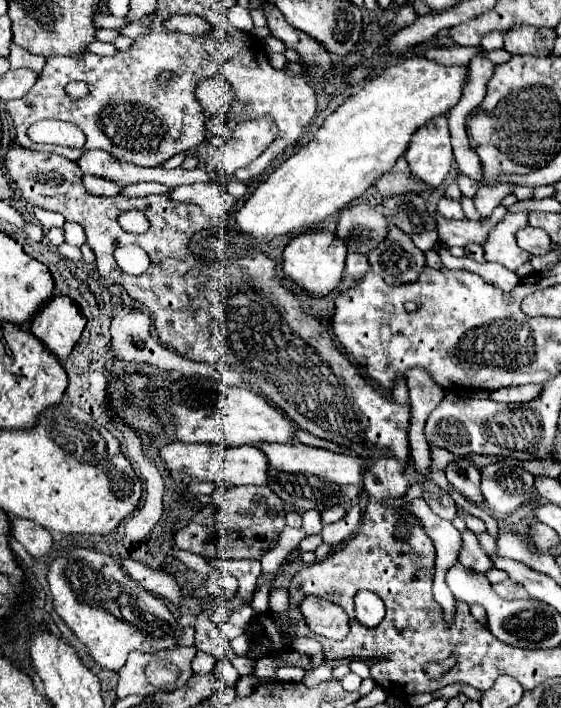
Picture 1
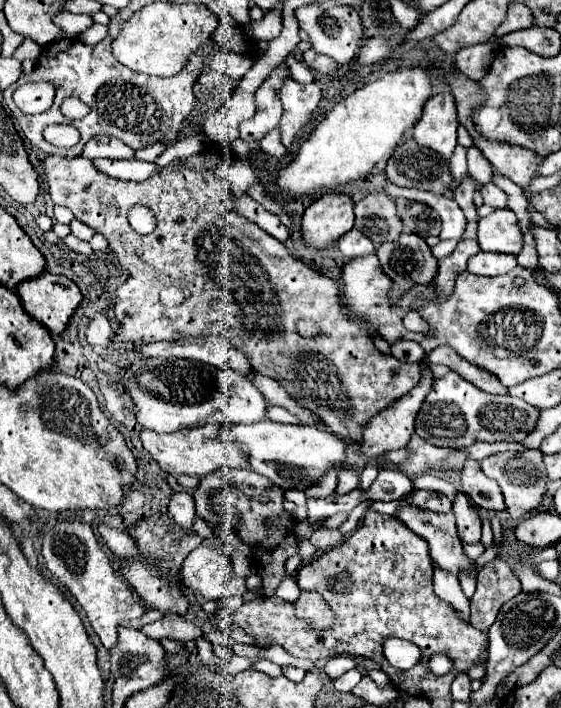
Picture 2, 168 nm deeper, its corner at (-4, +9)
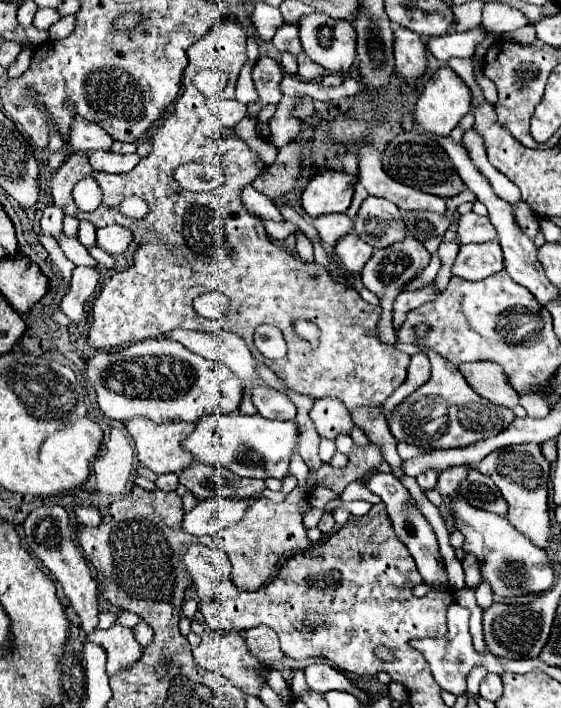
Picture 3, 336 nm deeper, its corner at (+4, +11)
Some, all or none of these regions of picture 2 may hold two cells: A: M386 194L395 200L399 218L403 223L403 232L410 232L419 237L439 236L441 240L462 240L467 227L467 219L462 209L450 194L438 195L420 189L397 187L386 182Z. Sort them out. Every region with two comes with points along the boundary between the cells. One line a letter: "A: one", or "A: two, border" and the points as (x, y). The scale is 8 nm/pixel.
A: two, border (394, 199), (396, 197), (405, 197), (430, 206), (437, 213), (440, 220), (439, 235)

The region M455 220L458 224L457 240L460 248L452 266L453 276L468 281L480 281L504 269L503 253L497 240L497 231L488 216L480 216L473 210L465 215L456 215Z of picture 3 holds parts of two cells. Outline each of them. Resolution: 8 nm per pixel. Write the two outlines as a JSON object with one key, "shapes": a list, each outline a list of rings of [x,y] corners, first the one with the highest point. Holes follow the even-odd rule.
{"shapes":[[[[474,210],[465,215],[456,215],[459,244],[485,243],[497,240],[497,231],[488,216],[480,216]]],[[[498,240],[460,244],[452,266],[453,276],[480,281],[504,269],[503,253]]]]}

